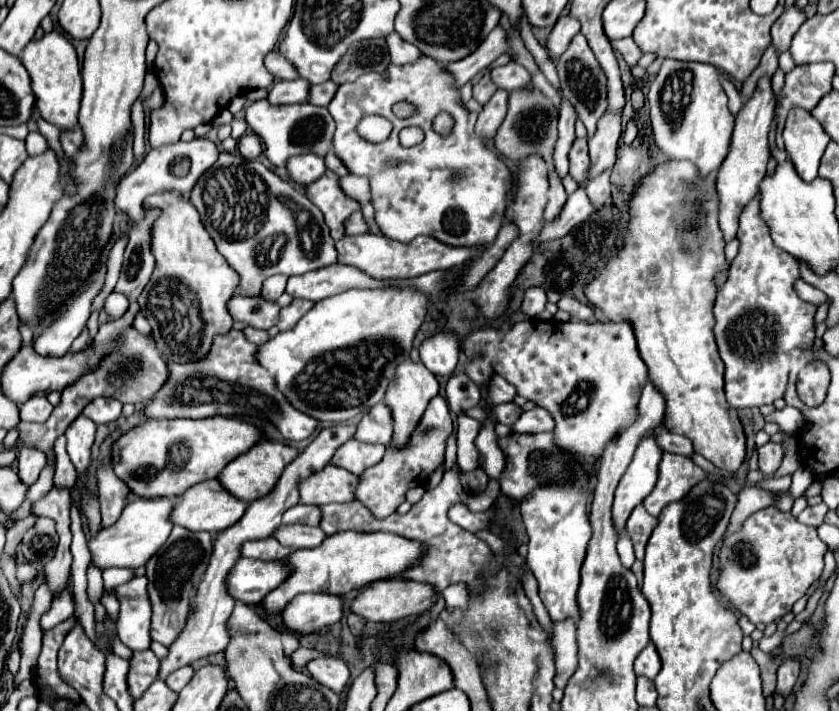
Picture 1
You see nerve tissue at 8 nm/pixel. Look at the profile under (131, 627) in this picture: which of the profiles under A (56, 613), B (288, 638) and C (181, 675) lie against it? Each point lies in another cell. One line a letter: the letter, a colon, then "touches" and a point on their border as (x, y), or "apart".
A: apart
B: apart
C: apart

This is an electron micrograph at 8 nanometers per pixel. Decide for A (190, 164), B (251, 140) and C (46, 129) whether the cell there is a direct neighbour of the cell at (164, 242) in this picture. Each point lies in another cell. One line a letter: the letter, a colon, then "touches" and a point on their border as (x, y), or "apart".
A: touches (163, 191)
B: apart
C: apart

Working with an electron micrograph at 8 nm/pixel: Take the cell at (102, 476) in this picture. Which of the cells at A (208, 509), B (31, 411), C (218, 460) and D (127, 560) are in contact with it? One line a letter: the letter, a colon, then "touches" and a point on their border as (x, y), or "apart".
A: apart
B: apart
C: touches (119, 477)
D: touches (118, 519)

